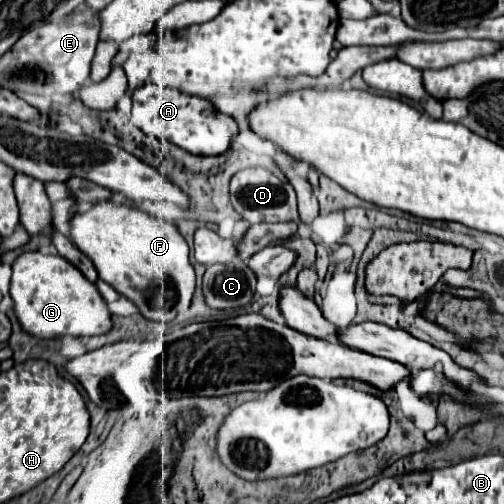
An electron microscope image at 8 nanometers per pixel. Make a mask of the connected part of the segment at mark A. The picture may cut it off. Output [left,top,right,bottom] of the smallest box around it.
[131,83,239,155]

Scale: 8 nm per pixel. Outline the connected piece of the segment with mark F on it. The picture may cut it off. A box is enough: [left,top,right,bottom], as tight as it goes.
[71,201,195,323]

